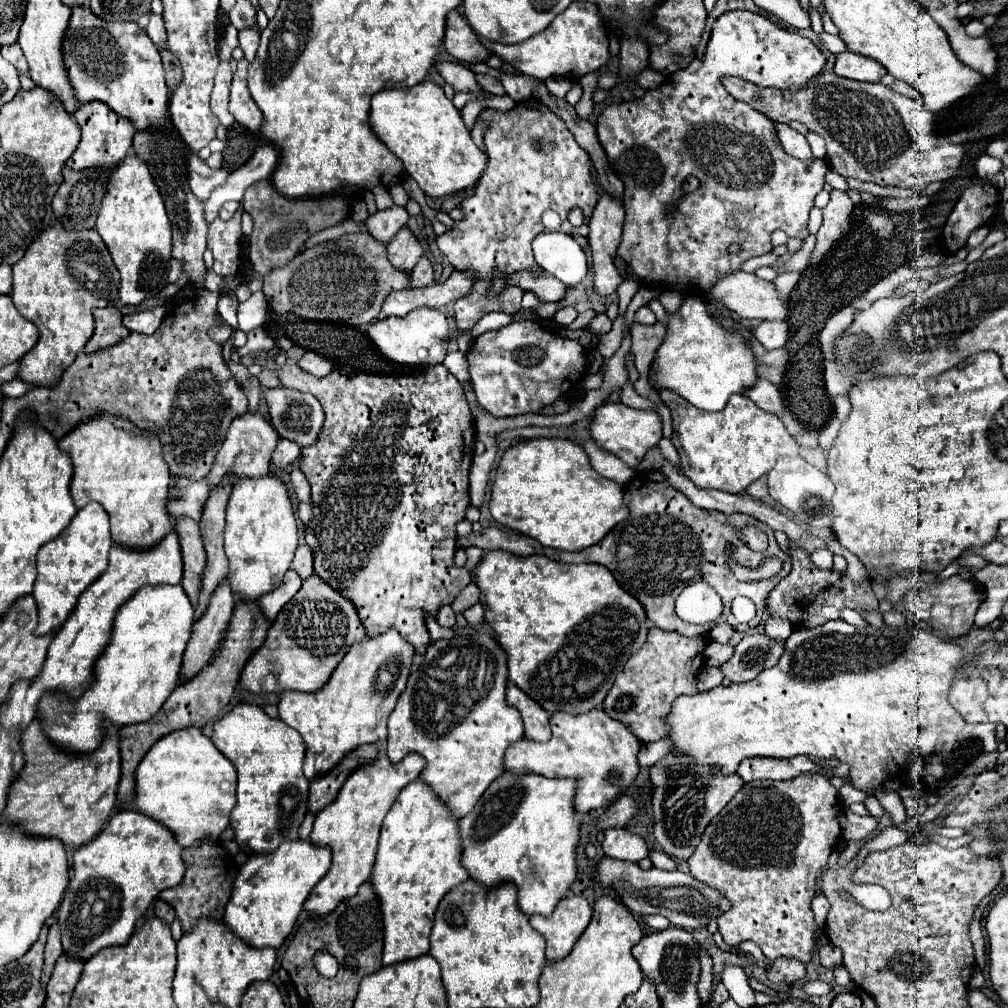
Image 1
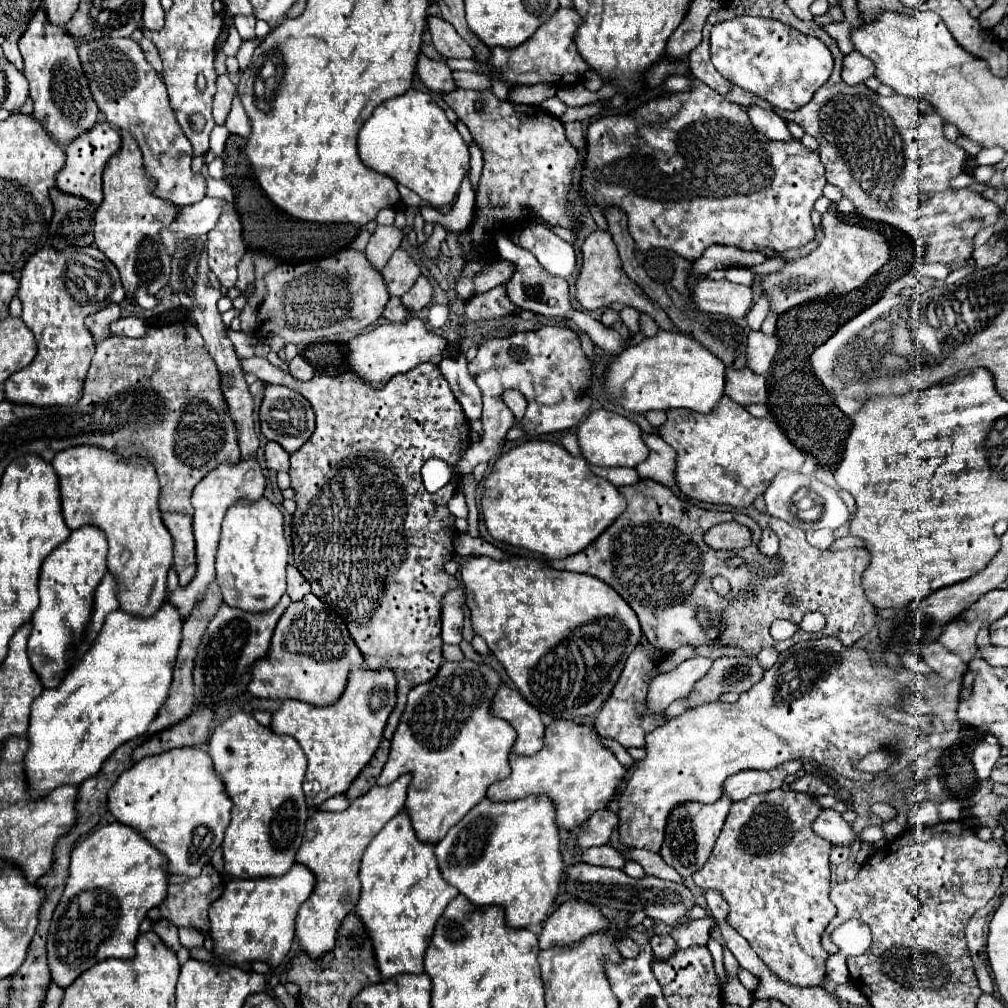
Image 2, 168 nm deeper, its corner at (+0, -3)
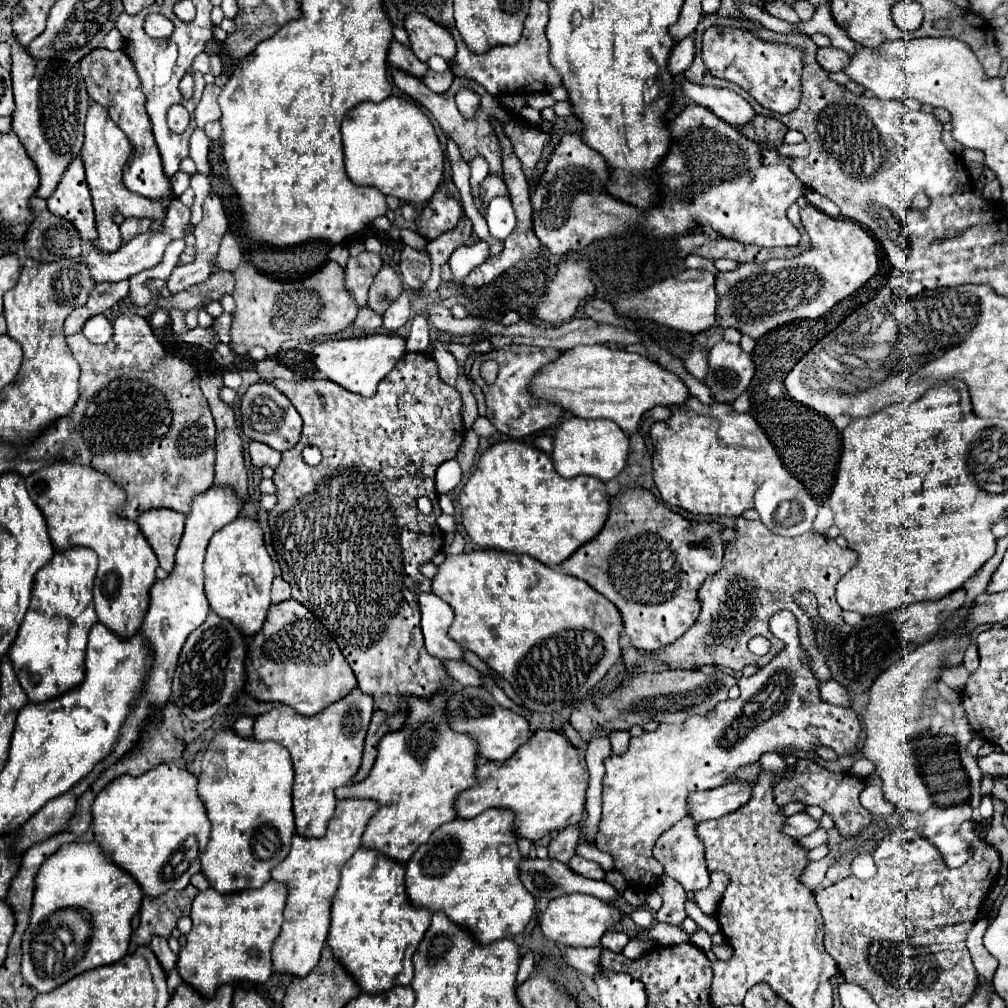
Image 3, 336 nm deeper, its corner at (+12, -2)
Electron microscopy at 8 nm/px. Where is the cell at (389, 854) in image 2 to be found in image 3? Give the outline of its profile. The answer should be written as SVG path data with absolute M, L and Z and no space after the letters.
M360 846L344 864L342 882L332 902L328 946L368 994L412 982L412 954L418 948L432 912L416 910L404 890L404 864Z

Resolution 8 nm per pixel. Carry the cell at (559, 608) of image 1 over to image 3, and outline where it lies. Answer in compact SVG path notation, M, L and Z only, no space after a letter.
M474 550L474 552L468 552L468 554L450 554L446 556L446 560L438 566L438 574L434 576L432 580L432 592L438 594L442 600L446 600L456 618L448 630L450 638L456 640L460 646L472 650L474 654L478 654L492 670L496 670L502 678L506 678L514 692L522 698L524 706L532 712L546 712L546 714L556 714L564 708L574 708L578 706L588 694L590 690L604 678L604 674L620 660L620 644L618 644L618 638L620 638L620 632L624 630L624 624L622 624L622 616L618 612L618 608L608 602L608 598L604 598L602 594L598 594L592 586L588 586L584 580L578 580L570 574L564 574L560 570L554 570L554 568L548 568L544 566L542 562L526 556L526 554L512 554L512 552L498 552L498 550Z

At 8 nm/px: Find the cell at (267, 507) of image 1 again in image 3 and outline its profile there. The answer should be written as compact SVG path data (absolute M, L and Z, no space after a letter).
M238 516L222 530L218 530L206 550L204 560L204 590L210 608L236 624L246 636L254 636L270 608L270 586L274 580L274 562L264 544L264 532L254 518Z

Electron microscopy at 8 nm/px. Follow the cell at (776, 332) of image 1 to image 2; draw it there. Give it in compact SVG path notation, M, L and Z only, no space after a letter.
M752 331L748 333L748 343L746 343L746 367L754 371L756 375L762 375L770 369L772 359L778 349L778 339L766 337L762 331Z

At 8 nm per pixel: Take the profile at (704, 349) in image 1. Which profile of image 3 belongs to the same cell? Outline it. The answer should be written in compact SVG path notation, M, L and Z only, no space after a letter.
M592 344L592 346L574 346L572 350L566 350L552 366L546 366L536 374L532 380L532 394L538 398L548 398L554 404L564 406L568 412L580 418L608 418L614 420L626 434L636 434L640 416L654 408L654 406L682 406L690 398L688 386L682 382L682 378L670 370L666 370L662 364L622 348L608 348L604 344Z

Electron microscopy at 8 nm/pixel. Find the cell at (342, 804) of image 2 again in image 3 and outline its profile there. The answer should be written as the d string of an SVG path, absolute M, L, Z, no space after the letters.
M438 690L434 698L408 696L406 722L400 730L382 736L370 774L358 784L336 790L338 800L372 798L380 804L380 810L366 826L362 846L376 848L398 862L408 862L440 824L454 820L458 794L480 782L476 780L476 740L448 726L446 702L450 696L452 690Z

